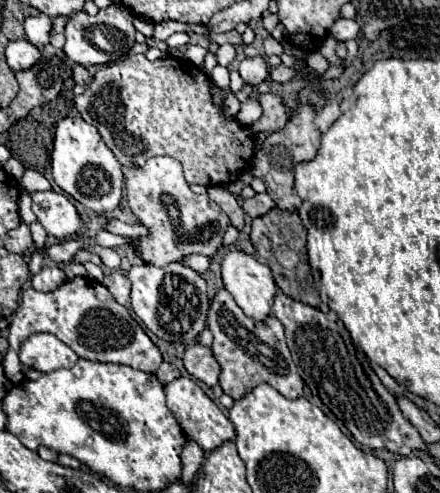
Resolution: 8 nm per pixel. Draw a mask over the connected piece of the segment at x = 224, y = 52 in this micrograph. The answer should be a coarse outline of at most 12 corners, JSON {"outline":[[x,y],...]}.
{"outline":[[234,44],[218,48],[218,64],[228,66],[236,56]]}

